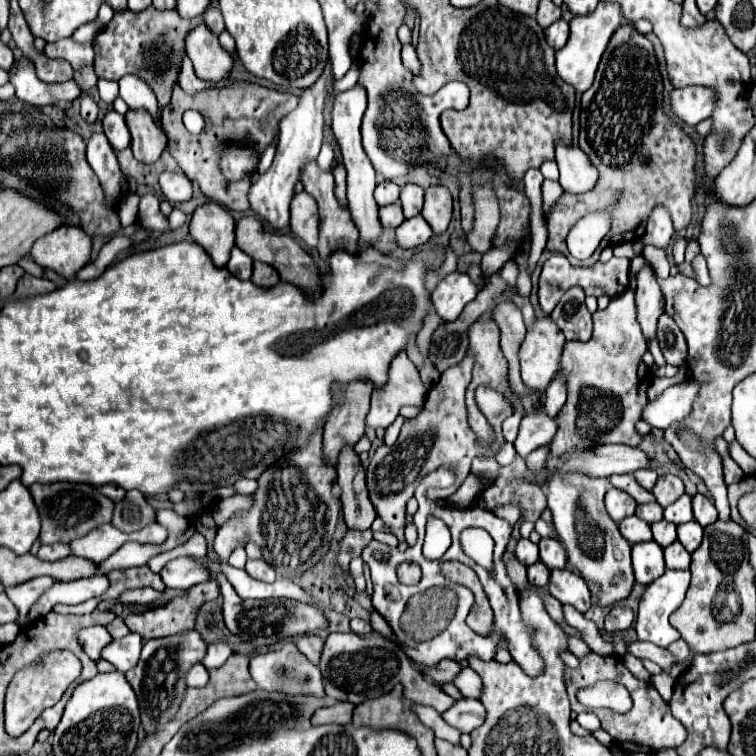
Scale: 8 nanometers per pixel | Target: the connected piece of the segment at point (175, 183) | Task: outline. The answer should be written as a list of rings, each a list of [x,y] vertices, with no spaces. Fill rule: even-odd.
[[[163,171],[159,175],[159,187],[163,197],[169,203],[181,203],[181,201],[189,201],[193,195],[193,185],[187,179],[187,175],[183,173],[171,173],[171,171]]]

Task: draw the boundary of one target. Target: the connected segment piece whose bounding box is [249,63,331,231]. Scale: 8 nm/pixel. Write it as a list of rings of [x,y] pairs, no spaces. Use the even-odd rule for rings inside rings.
[[[327,63],[321,79],[317,79],[317,83],[313,83],[313,87],[303,89],[303,93],[299,95],[297,109],[291,111],[289,115],[285,115],[285,119],[281,119],[279,143],[277,143],[277,153],[275,153],[273,165],[269,167],[267,173],[259,175],[249,189],[249,205],[251,205],[253,213],[257,217],[261,217],[271,229],[279,231],[289,225],[289,205],[295,195],[295,183],[299,181],[301,167],[307,161],[315,161],[321,151],[323,105],[325,105],[325,97],[329,93],[329,85],[327,85],[329,77],[331,77],[331,63]]]

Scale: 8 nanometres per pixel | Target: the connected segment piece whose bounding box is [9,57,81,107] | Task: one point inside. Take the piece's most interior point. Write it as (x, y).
(28, 87)

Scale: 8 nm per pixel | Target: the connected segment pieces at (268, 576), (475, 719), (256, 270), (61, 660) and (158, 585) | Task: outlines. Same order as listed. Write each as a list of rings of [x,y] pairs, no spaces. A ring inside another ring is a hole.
[[[263,559],[247,561],[245,571],[247,571],[253,579],[257,579],[257,581],[265,581],[265,583],[273,583],[273,581],[275,581],[275,571],[273,571],[271,565],[265,563]]]
[[[459,699],[443,713],[443,719],[459,729],[461,733],[471,733],[485,721],[485,707],[477,699]]]
[[[255,261],[251,281],[253,281],[255,285],[259,285],[259,287],[273,287],[273,285],[279,283],[279,273],[277,273],[269,263]]]
[[[53,651],[53,653],[45,655],[45,659],[39,665],[19,671],[13,677],[5,696],[5,731],[11,737],[23,735],[47,707],[53,707],[61,699],[61,695],[65,693],[69,683],[73,683],[79,675],[81,675],[81,661],[69,651]]]
[[[147,565],[145,567],[129,567],[129,569],[115,569],[107,573],[109,579],[109,591],[105,591],[105,597],[101,599],[115,599],[127,589],[137,587],[153,587],[155,591],[163,591],[165,583],[159,573],[153,573]]]

